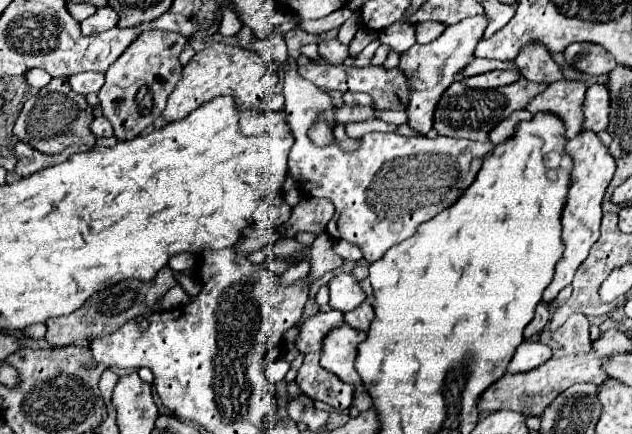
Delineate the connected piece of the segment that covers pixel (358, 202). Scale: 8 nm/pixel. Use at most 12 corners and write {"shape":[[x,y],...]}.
{"shape":[[284,33],[250,43],[284,71],[290,175],[336,213],[368,263],[474,183],[492,141],[366,133],[316,147],[330,97],[288,63]]}

